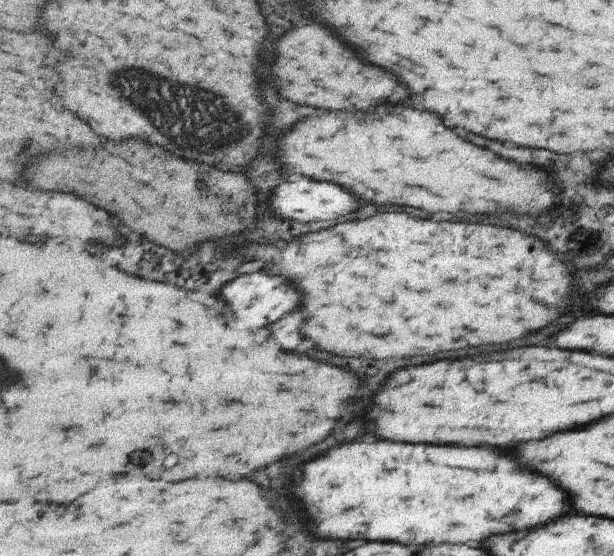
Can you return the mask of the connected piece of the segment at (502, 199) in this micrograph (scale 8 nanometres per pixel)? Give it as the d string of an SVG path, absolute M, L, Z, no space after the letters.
M384 104L378 110L368 110L368 130L366 130L366 114L364 112L326 112L320 116L308 116L304 122L296 122L288 132L288 148L286 148L286 132L280 140L278 152L280 162L284 166L284 174L302 174L312 180L328 180L334 184L344 184L344 188L352 188L360 200L368 200L374 204L398 204L398 206L414 206L426 210L430 214L450 212L450 214L482 214L482 212L500 212L514 210L520 214L540 214L550 210L558 202L558 188L554 186L548 174L538 172L530 166L518 166L502 160L490 150L474 146L462 140L454 130L444 126L442 118L424 110L416 110L402 104Z

